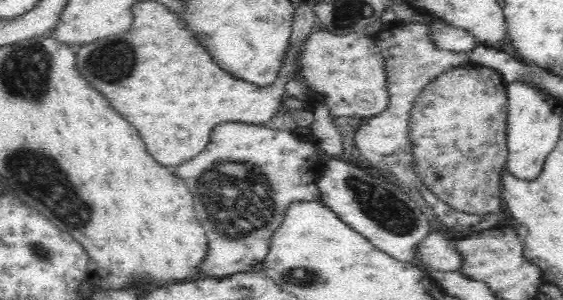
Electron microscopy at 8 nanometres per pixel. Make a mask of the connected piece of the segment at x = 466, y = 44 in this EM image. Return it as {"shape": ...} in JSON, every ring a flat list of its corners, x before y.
{"shape":[[436,20,430,27,433,42,442,50,455,50,469,53,480,45,479,40,469,30,458,28,448,23]]}

